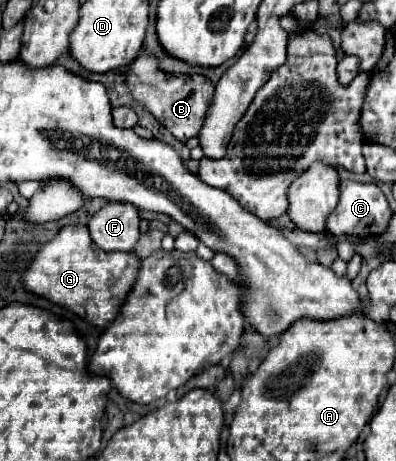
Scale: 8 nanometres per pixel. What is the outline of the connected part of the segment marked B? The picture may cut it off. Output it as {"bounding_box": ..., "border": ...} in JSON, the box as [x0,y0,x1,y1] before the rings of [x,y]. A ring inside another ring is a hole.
{"bounding_box":[124,52,214,142],"border":[[[142,52],[132,66],[126,72],[126,80],[124,86],[130,90],[130,94],[134,96],[136,104],[140,104],[142,108],[146,108],[148,112],[152,112],[156,116],[156,120],[168,128],[180,142],[186,142],[192,136],[198,136],[208,108],[214,100],[214,82],[206,76],[200,74],[192,74],[192,76],[176,76],[170,72],[164,72],[160,68],[160,62],[156,56]]]}

